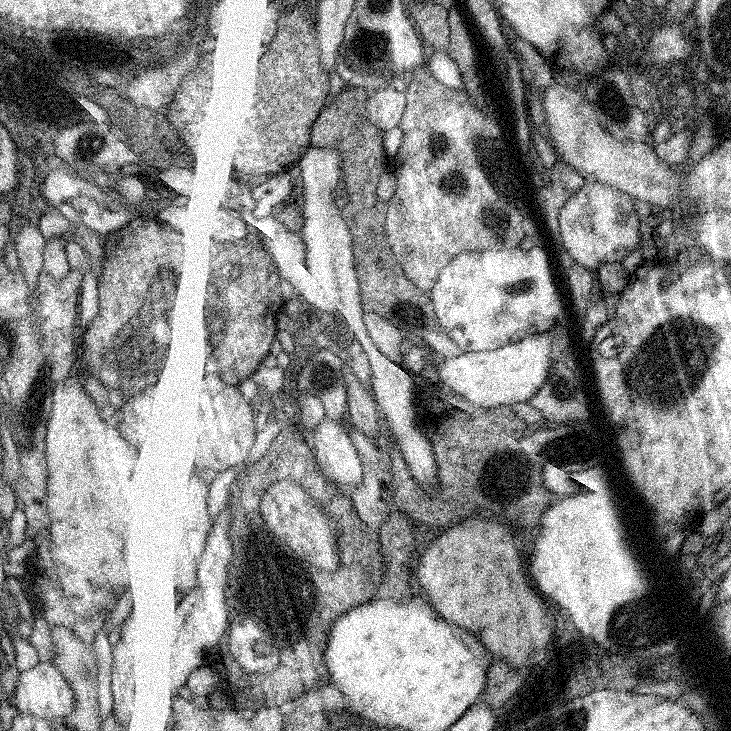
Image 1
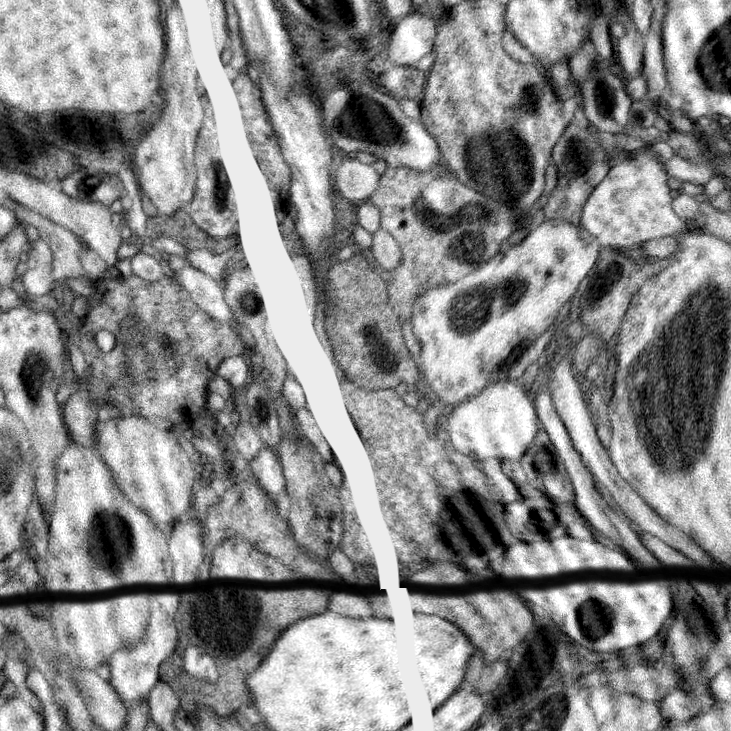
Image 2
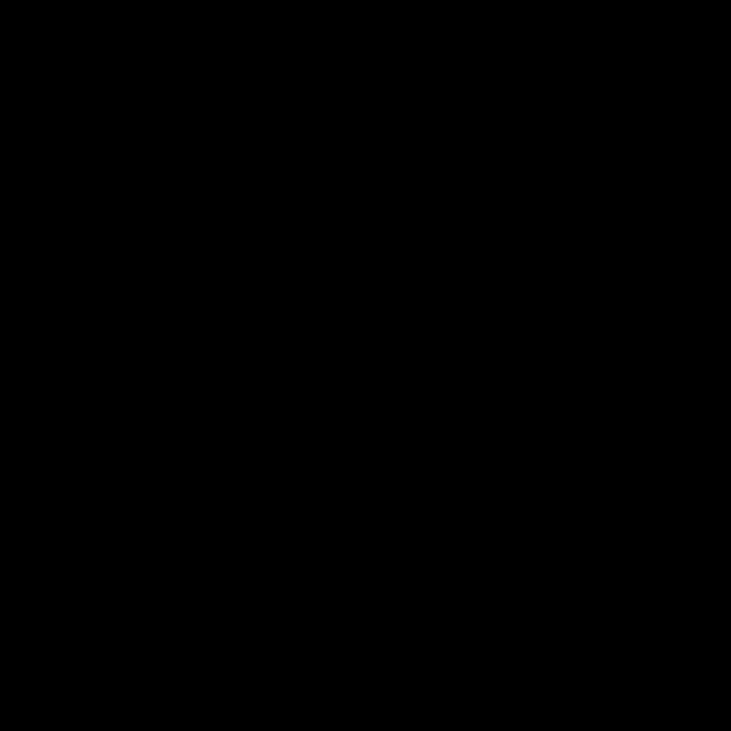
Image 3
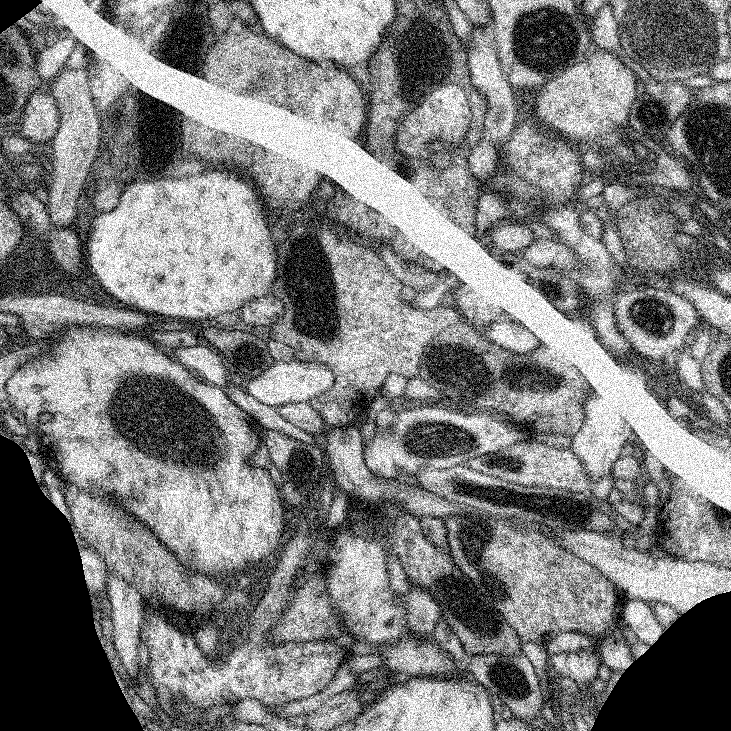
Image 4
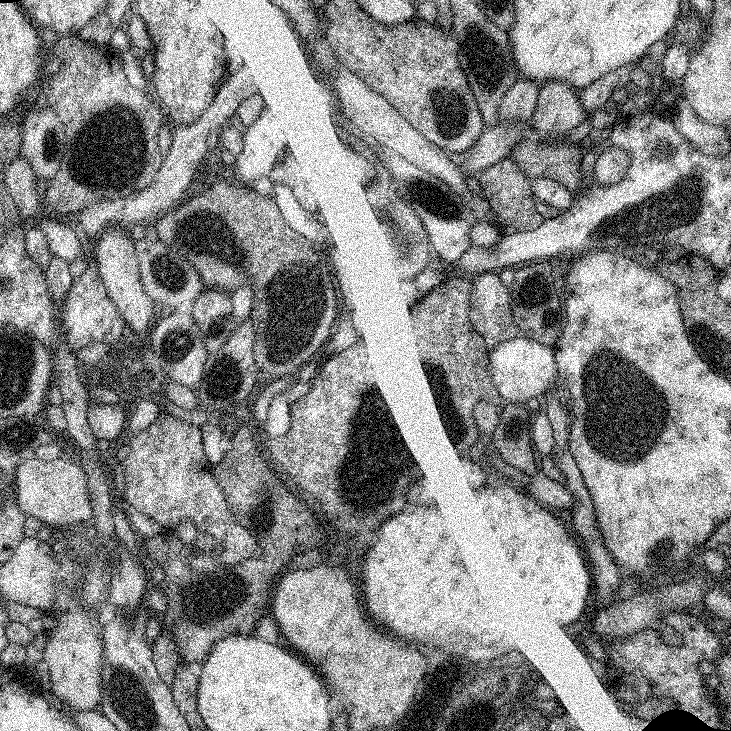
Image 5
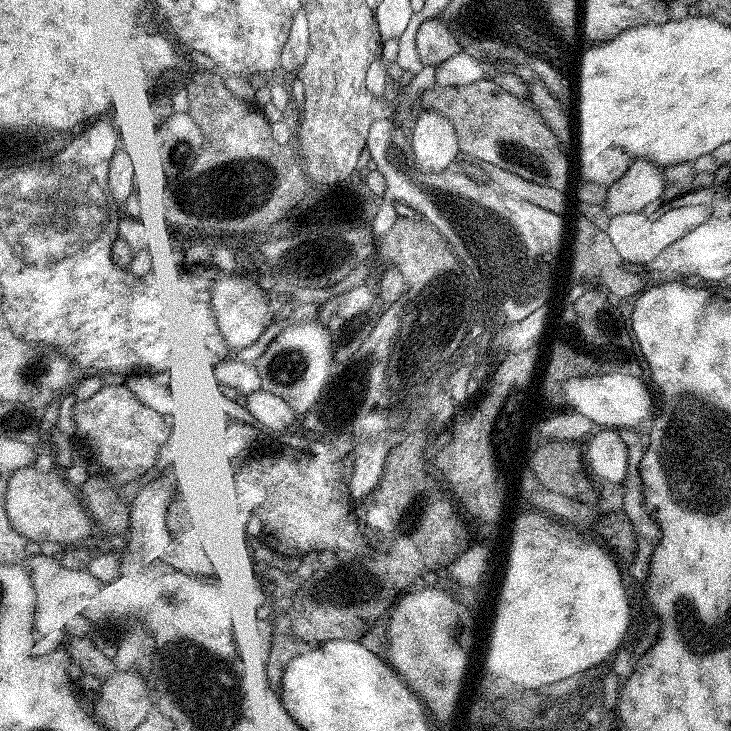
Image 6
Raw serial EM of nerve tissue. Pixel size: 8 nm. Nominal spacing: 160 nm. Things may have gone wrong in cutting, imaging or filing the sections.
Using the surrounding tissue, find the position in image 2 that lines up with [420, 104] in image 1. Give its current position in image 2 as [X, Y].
[404, 175]

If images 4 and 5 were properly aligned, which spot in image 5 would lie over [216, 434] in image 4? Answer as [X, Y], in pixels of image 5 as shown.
[588, 355]

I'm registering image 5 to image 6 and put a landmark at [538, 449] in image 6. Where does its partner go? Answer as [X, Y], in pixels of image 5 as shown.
[497, 428]

